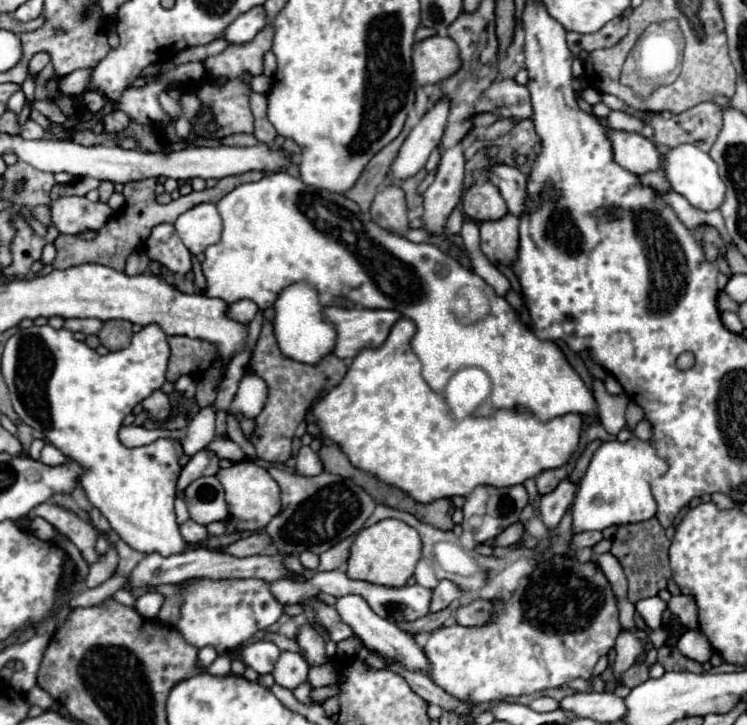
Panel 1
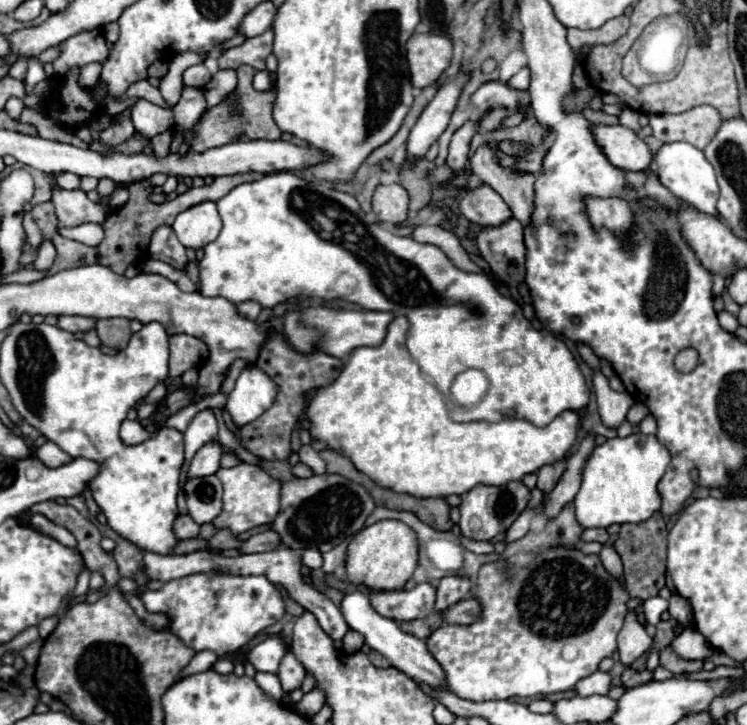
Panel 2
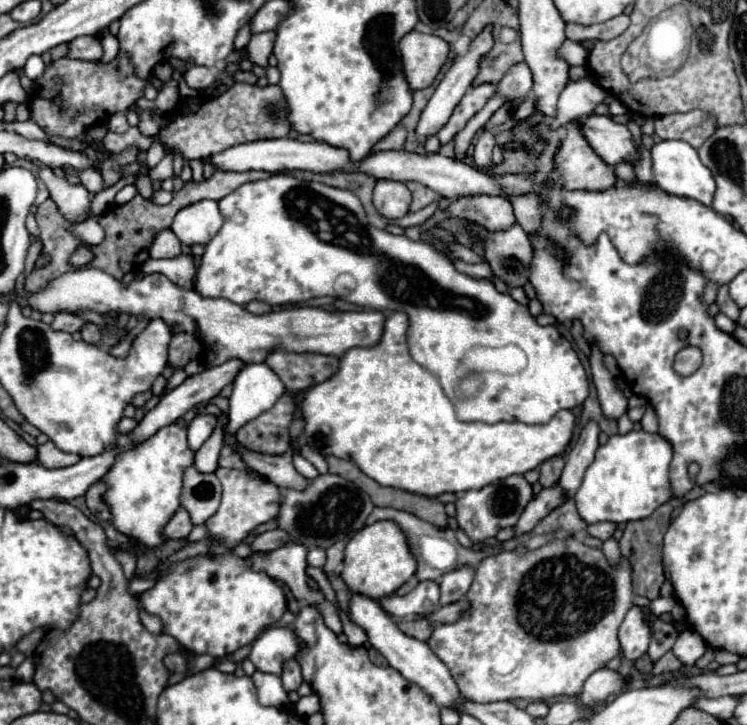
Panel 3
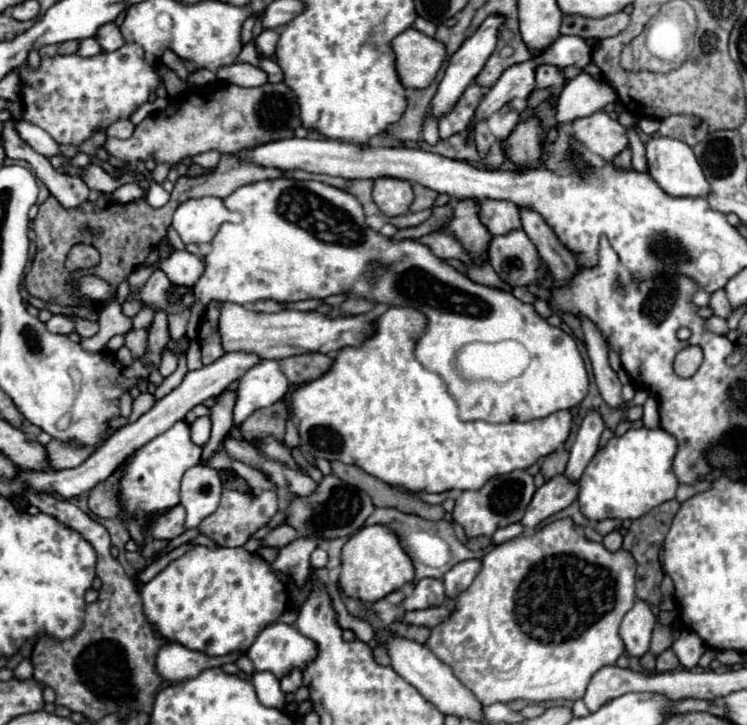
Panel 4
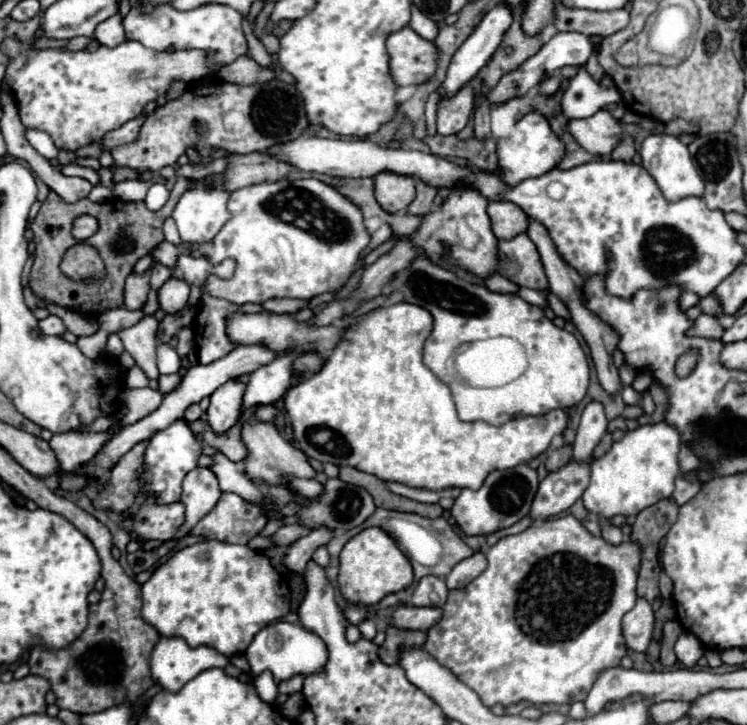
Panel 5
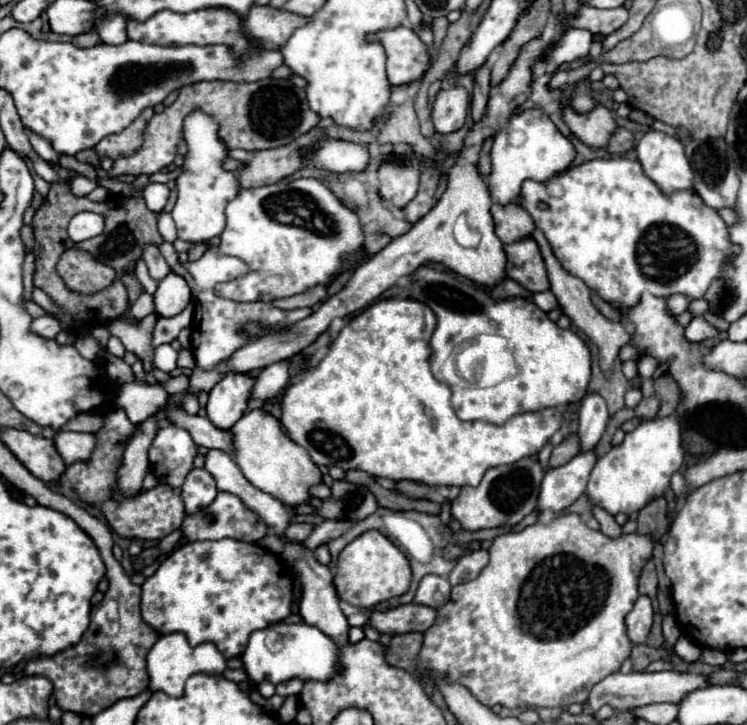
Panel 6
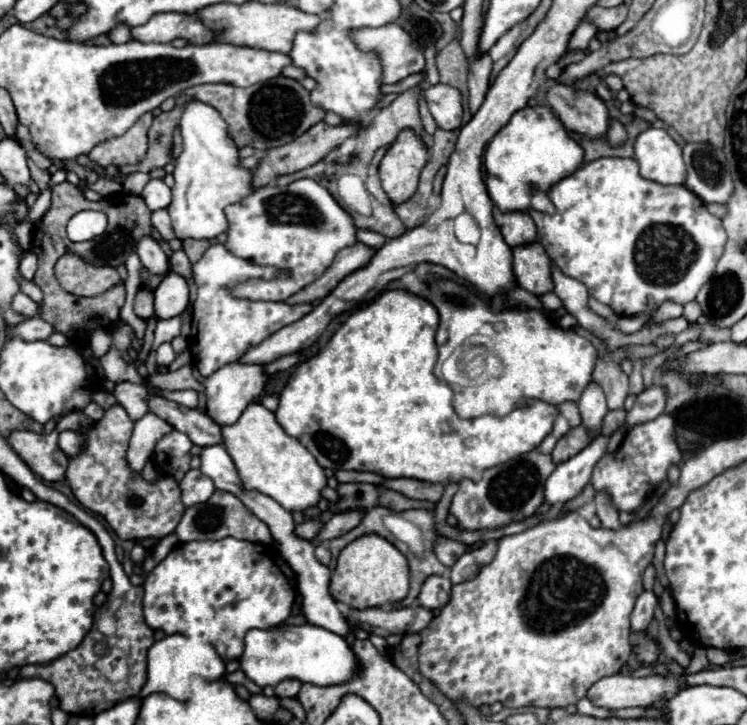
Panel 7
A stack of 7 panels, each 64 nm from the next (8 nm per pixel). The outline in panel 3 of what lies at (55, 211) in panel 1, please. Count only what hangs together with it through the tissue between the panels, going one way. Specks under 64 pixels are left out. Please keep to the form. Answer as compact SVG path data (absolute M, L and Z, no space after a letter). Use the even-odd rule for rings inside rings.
M39 168L39 173L40 180L50 190L50 198L56 202L60 214L68 222L76 224L76 222L84 222L94 216L92 202L88 198L88 190L84 186L66 184L66 180L58 178L50 168Z

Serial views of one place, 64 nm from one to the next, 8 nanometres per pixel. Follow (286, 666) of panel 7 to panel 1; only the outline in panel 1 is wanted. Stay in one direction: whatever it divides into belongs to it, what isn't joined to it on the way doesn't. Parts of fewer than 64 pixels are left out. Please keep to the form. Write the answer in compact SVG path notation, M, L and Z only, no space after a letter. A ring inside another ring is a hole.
M258 640L258 642L250 642L244 644L240 648L240 660L254 668L258 674L268 674L274 668L274 662L280 656L280 648L270 642L270 640Z

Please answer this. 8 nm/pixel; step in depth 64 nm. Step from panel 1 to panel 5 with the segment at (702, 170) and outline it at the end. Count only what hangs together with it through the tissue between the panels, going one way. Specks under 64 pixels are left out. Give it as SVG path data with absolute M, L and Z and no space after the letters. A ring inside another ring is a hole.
M650 134L642 144L640 144L640 156L642 156L642 166L650 172L650 176L656 180L660 190L668 200L680 200L686 196L702 196L704 194L704 180L688 152L688 146L676 140L674 136L668 134Z

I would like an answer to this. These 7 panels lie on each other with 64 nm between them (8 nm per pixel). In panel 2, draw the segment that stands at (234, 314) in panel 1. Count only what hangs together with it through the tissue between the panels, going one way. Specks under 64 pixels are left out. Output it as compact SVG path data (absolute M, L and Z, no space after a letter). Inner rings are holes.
M250 300L238 304L236 308L238 308L240 316L244 316L244 318L248 318L248 320L256 320L256 316L258 316L260 310L262 310L262 306L260 306L258 302L250 302Z

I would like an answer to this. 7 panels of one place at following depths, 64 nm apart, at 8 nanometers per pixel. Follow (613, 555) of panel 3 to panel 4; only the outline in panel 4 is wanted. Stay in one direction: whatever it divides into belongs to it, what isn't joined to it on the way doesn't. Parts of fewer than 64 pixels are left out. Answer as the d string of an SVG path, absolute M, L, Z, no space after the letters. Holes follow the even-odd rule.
M614 530L614 532L606 534L602 544L604 544L610 552L618 552L618 550L622 548L622 536L620 536L620 532L618 532L618 530Z

